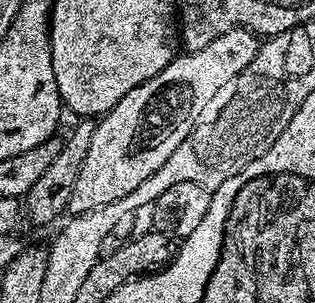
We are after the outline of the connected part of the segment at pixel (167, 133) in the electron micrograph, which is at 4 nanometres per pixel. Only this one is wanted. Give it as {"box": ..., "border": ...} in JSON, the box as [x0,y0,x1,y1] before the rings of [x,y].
{"box":[67,29,261,215],"border":[[[248,29],[226,31],[226,35],[218,35],[218,39],[214,39],[214,43],[210,43],[210,47],[202,51],[181,52],[158,75],[154,75],[154,79],[122,95],[116,106],[96,121],[96,130],[90,139],[90,148],[86,151],[82,171],[78,171],[78,183],[74,183],[74,195],[70,195],[67,212],[75,215],[94,211],[94,207],[102,207],[106,203],[114,203],[114,199],[122,199],[122,195],[134,191],[134,187],[138,187],[142,179],[154,175],[154,171],[158,171],[158,167],[162,167],[162,163],[166,163],[166,159],[174,155],[178,143],[182,143],[182,139],[190,135],[194,123],[198,123],[198,115],[202,115],[211,97],[222,87],[226,87],[230,79],[250,67],[250,61],[260,47],[261,42],[256,34]]]}

